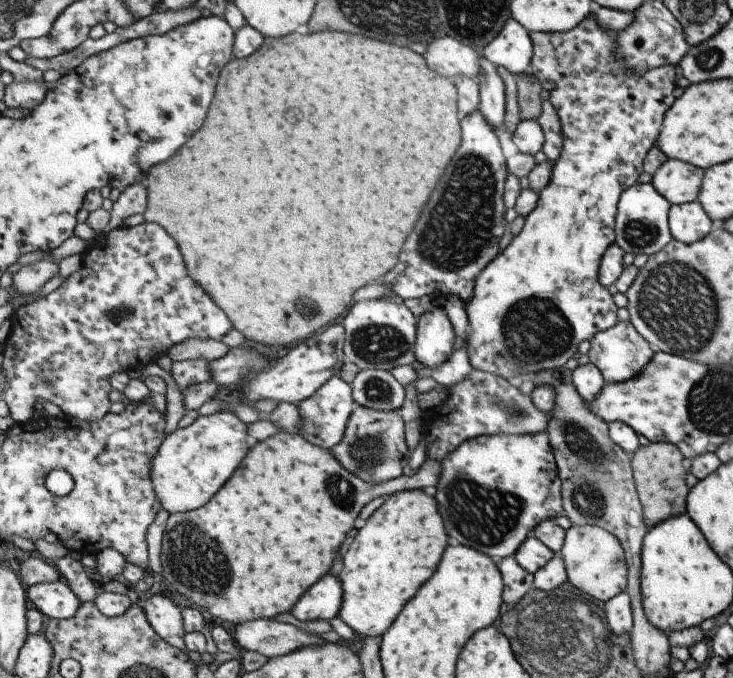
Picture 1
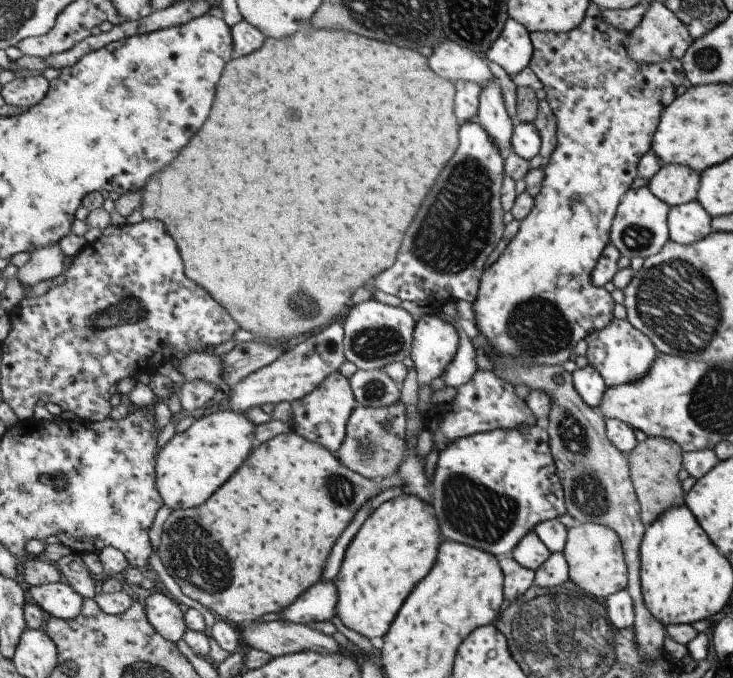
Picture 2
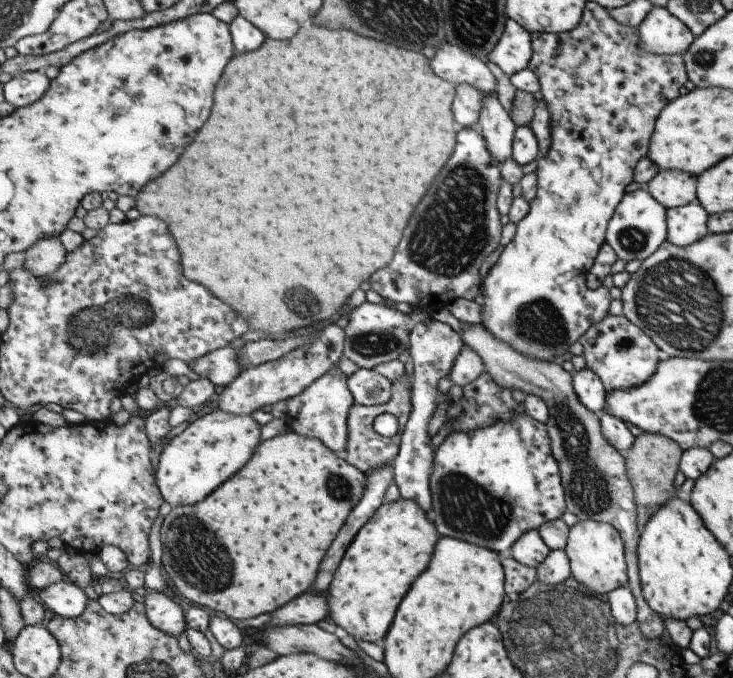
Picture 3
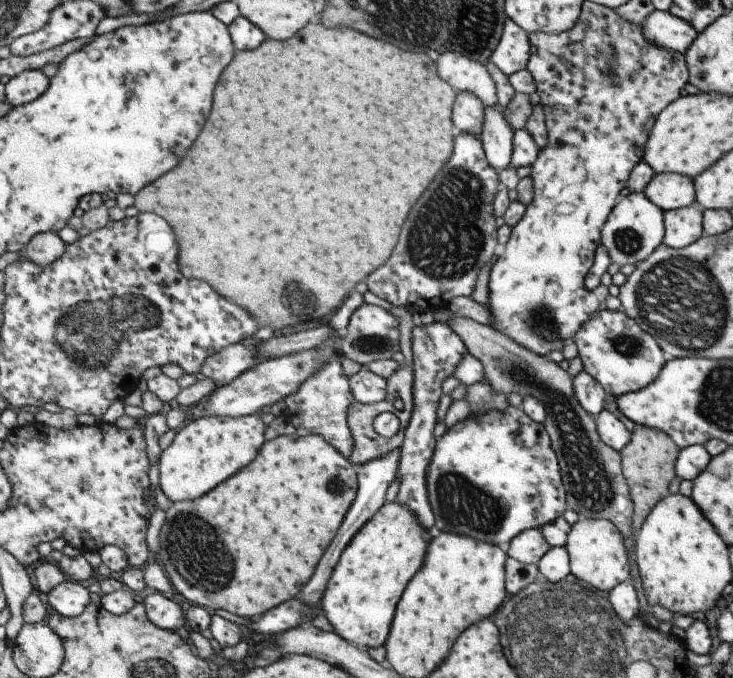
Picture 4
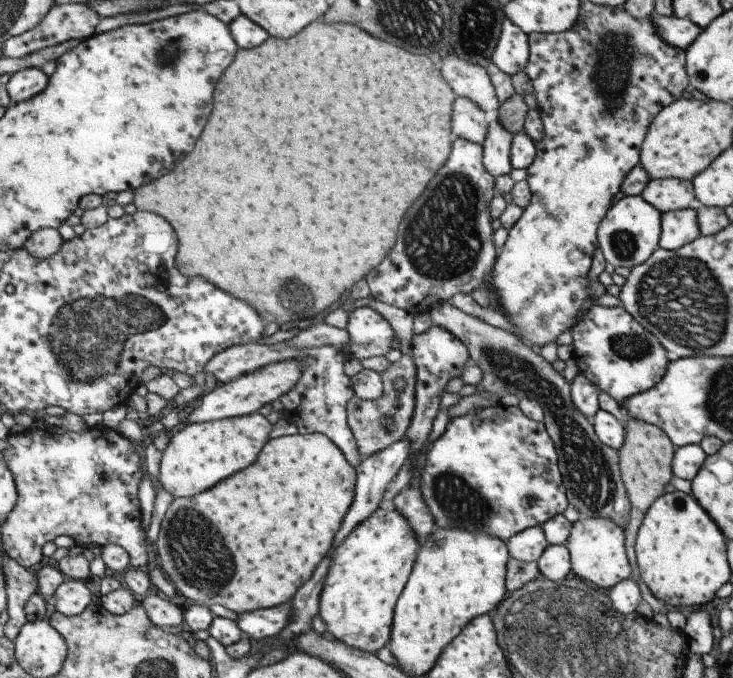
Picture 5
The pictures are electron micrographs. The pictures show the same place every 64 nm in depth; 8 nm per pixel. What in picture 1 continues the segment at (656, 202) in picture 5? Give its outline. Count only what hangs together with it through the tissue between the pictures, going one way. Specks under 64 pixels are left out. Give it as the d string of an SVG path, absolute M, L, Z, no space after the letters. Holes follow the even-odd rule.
M666 159L652 174L650 183L669 203L682 205L695 201L703 170L677 159Z

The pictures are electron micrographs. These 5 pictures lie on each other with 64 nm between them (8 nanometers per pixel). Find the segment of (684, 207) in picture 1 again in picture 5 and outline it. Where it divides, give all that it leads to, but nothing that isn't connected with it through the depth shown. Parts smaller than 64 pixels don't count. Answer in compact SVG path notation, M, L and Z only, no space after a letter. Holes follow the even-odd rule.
M694 208L661 214L661 234L658 248L678 250L699 236Z

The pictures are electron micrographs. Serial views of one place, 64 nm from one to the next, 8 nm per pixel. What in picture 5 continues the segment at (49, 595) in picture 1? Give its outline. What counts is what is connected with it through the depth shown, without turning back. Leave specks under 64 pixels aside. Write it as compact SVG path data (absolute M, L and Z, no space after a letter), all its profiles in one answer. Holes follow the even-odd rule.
M68 579L55 594L56 611L66 616L80 616L90 605L97 600L91 594L89 586L85 586L81 580Z

